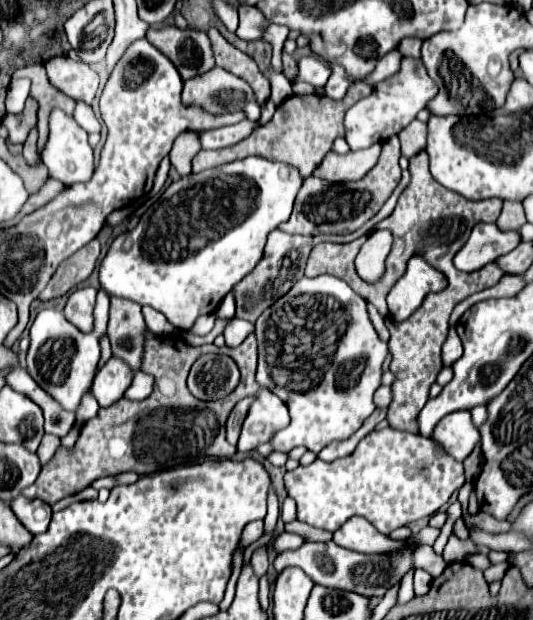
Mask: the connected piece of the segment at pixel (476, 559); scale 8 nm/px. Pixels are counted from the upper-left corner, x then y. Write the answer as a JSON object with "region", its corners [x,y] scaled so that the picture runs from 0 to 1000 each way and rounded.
{"region":[[[917,885],[910,887],[910,894],[906,892],[889,892],[882,894],[874,903],[876,910],[901,918],[904,921],[917,916],[917,913],[923,911],[923,908],[917,905],[916,897],[912,892],[916,892]]]}

